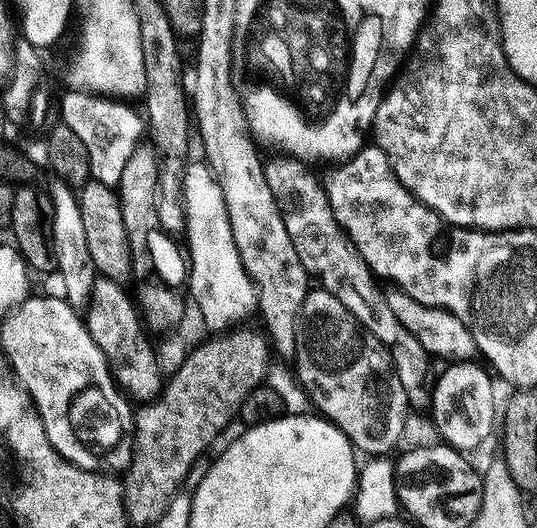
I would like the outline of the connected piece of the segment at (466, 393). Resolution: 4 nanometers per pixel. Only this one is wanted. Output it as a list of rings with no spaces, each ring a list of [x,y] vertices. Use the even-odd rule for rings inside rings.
[[[453,361],[446,367],[449,368],[438,377],[433,391],[431,387],[433,423],[441,434],[438,435],[440,442],[448,443],[456,451],[470,453],[469,451],[475,450],[492,431],[494,434],[495,420],[499,415],[499,407],[493,404],[493,383],[489,380],[490,372],[477,361]]]

